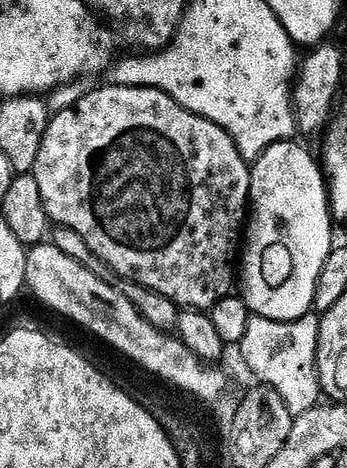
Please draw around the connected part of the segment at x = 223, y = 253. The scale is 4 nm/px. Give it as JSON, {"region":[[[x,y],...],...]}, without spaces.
{"region":[[[106,83],[102,89],[90,88],[74,105],[58,113],[53,113],[50,116],[49,126],[43,135],[39,151],[61,153],[61,159],[65,159],[67,167],[69,167],[69,155],[71,155],[71,171],[79,173],[79,169],[87,165],[87,155],[93,155],[95,151],[101,151],[105,147],[109,147],[109,151],[111,151],[109,157],[123,159],[119,163],[113,161],[113,167],[109,167],[111,171],[123,171],[123,177],[117,177],[119,187],[113,187],[113,205],[115,205],[113,209],[119,215],[119,225],[113,225],[113,227],[109,225],[107,231],[103,233],[103,237],[95,237],[91,241],[91,248],[88,252],[92,256],[97,256],[103,264],[110,265],[119,276],[134,281],[137,287],[141,289],[149,289],[152,293],[158,293],[167,299],[171,299],[182,310],[212,310],[215,303],[219,303],[226,295],[232,294],[235,289],[235,266],[239,261],[239,246],[243,241],[243,226],[246,224],[247,210],[249,209],[250,162],[243,159],[239,147],[231,139],[231,135],[227,135],[227,131],[223,131],[223,127],[187,111],[182,105],[175,103],[175,99],[171,99],[171,95],[167,95],[158,89],[143,89],[140,85],[115,85],[112,83]]]}

